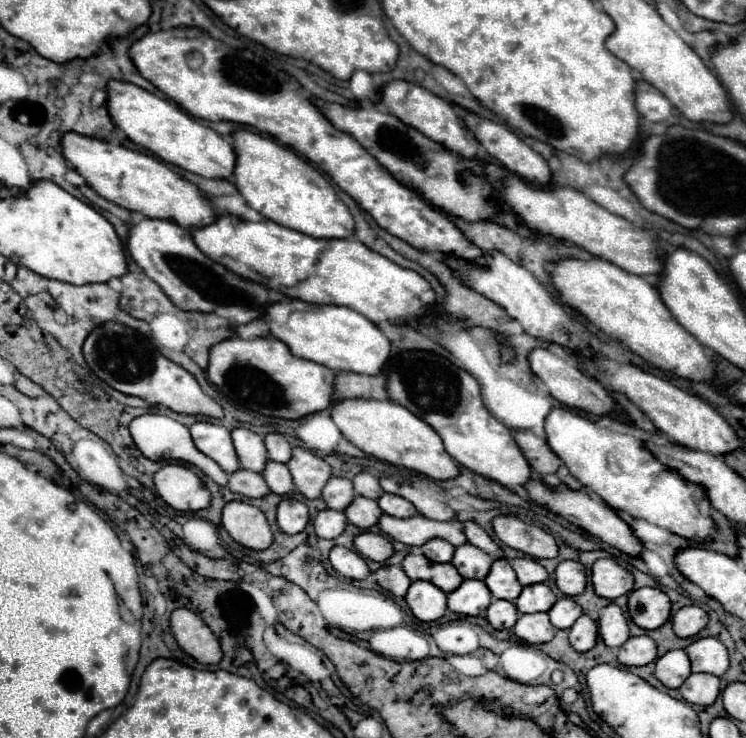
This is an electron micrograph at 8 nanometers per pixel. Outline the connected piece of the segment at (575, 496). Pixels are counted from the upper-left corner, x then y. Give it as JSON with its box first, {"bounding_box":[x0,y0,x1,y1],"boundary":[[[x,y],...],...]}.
{"bounding_box":[523,477,641,555],"boundary":[[[535,477],[529,479],[523,487],[525,487],[525,491],[529,493],[531,501],[549,507],[555,515],[567,519],[569,523],[573,523],[573,525],[585,529],[587,533],[591,533],[591,535],[595,535],[595,537],[599,537],[599,539],[603,539],[605,543],[617,547],[619,551],[623,551],[623,553],[627,553],[627,555],[639,555],[641,543],[639,543],[639,539],[633,535],[631,527],[617,515],[615,509],[611,509],[609,505],[605,505],[605,503],[601,503],[601,501],[591,499],[583,489],[581,489],[581,491],[573,491],[573,489],[569,489],[569,487],[553,487],[553,485],[547,485],[547,483],[545,483],[543,479],[539,479],[539,477],[537,477],[537,479],[535,479]]]}

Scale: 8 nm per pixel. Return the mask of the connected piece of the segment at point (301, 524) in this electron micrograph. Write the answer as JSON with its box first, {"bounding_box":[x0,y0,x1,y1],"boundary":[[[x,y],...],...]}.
{"bounding_box":[277,499,309,535],"boundary":[[[283,499],[279,503],[277,523],[279,523],[281,531],[285,531],[289,535],[301,533],[309,523],[309,511],[307,511],[305,503],[295,501],[295,499]]]}

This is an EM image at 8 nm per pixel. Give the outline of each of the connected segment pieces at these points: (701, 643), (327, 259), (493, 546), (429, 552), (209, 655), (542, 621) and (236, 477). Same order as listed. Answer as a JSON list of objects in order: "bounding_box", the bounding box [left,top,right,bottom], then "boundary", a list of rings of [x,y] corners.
[{"bounding_box":[685,637,729,677],"boundary":[[[715,637],[699,639],[699,641],[691,643],[685,651],[691,659],[691,669],[693,671],[711,673],[711,675],[721,677],[729,669],[727,647]]]},{"bounding_box":[193,215,435,323],"boundary":[[[221,215],[211,225],[195,229],[193,241],[209,259],[243,279],[263,283],[307,303],[349,307],[373,323],[407,323],[409,317],[427,313],[429,303],[435,301],[433,289],[421,275],[389,263],[357,239],[315,239],[269,219],[253,223]]]},{"bounding_box":[465,521,503,557],"boundary":[[[467,521],[465,523],[465,535],[467,535],[467,541],[471,543],[471,545],[475,545],[475,547],[479,547],[479,549],[483,549],[485,553],[491,553],[491,555],[495,555],[495,557],[503,557],[503,551],[501,551],[501,547],[489,537],[489,533],[485,531],[485,529],[481,529],[477,523],[471,523],[471,521]]]},{"bounding_box":[421,539,455,563],"boundary":[[[431,539],[421,547],[423,555],[435,563],[449,563],[453,559],[455,547],[449,541],[443,539]]]},{"bounding_box":[171,609,223,665],"boundary":[[[175,609],[171,613],[171,629],[179,647],[199,663],[215,665],[221,661],[223,653],[217,637],[193,611]]]},{"bounding_box":[513,613,555,645],"boundary":[[[533,613],[533,615],[521,615],[519,621],[513,627],[513,633],[531,645],[547,643],[555,637],[555,627],[549,621],[547,613]]]},{"bounding_box":[227,469,271,499],"boundary":[[[239,469],[239,471],[231,473],[227,487],[233,493],[241,493],[241,495],[251,497],[251,499],[259,499],[259,497],[265,497],[265,495],[271,493],[263,475],[253,473],[253,471],[245,471],[245,469]]]}]

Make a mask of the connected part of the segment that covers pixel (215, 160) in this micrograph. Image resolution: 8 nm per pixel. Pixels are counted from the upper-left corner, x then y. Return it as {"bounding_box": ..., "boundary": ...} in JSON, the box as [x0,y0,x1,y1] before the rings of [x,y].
{"bounding_box":[107,79,233,179],"boundary":[[[111,79],[107,83],[107,111],[111,121],[139,147],[155,153],[167,163],[209,179],[233,175],[233,144],[231,137],[221,137],[213,129],[197,123],[177,105],[125,81]]]}

